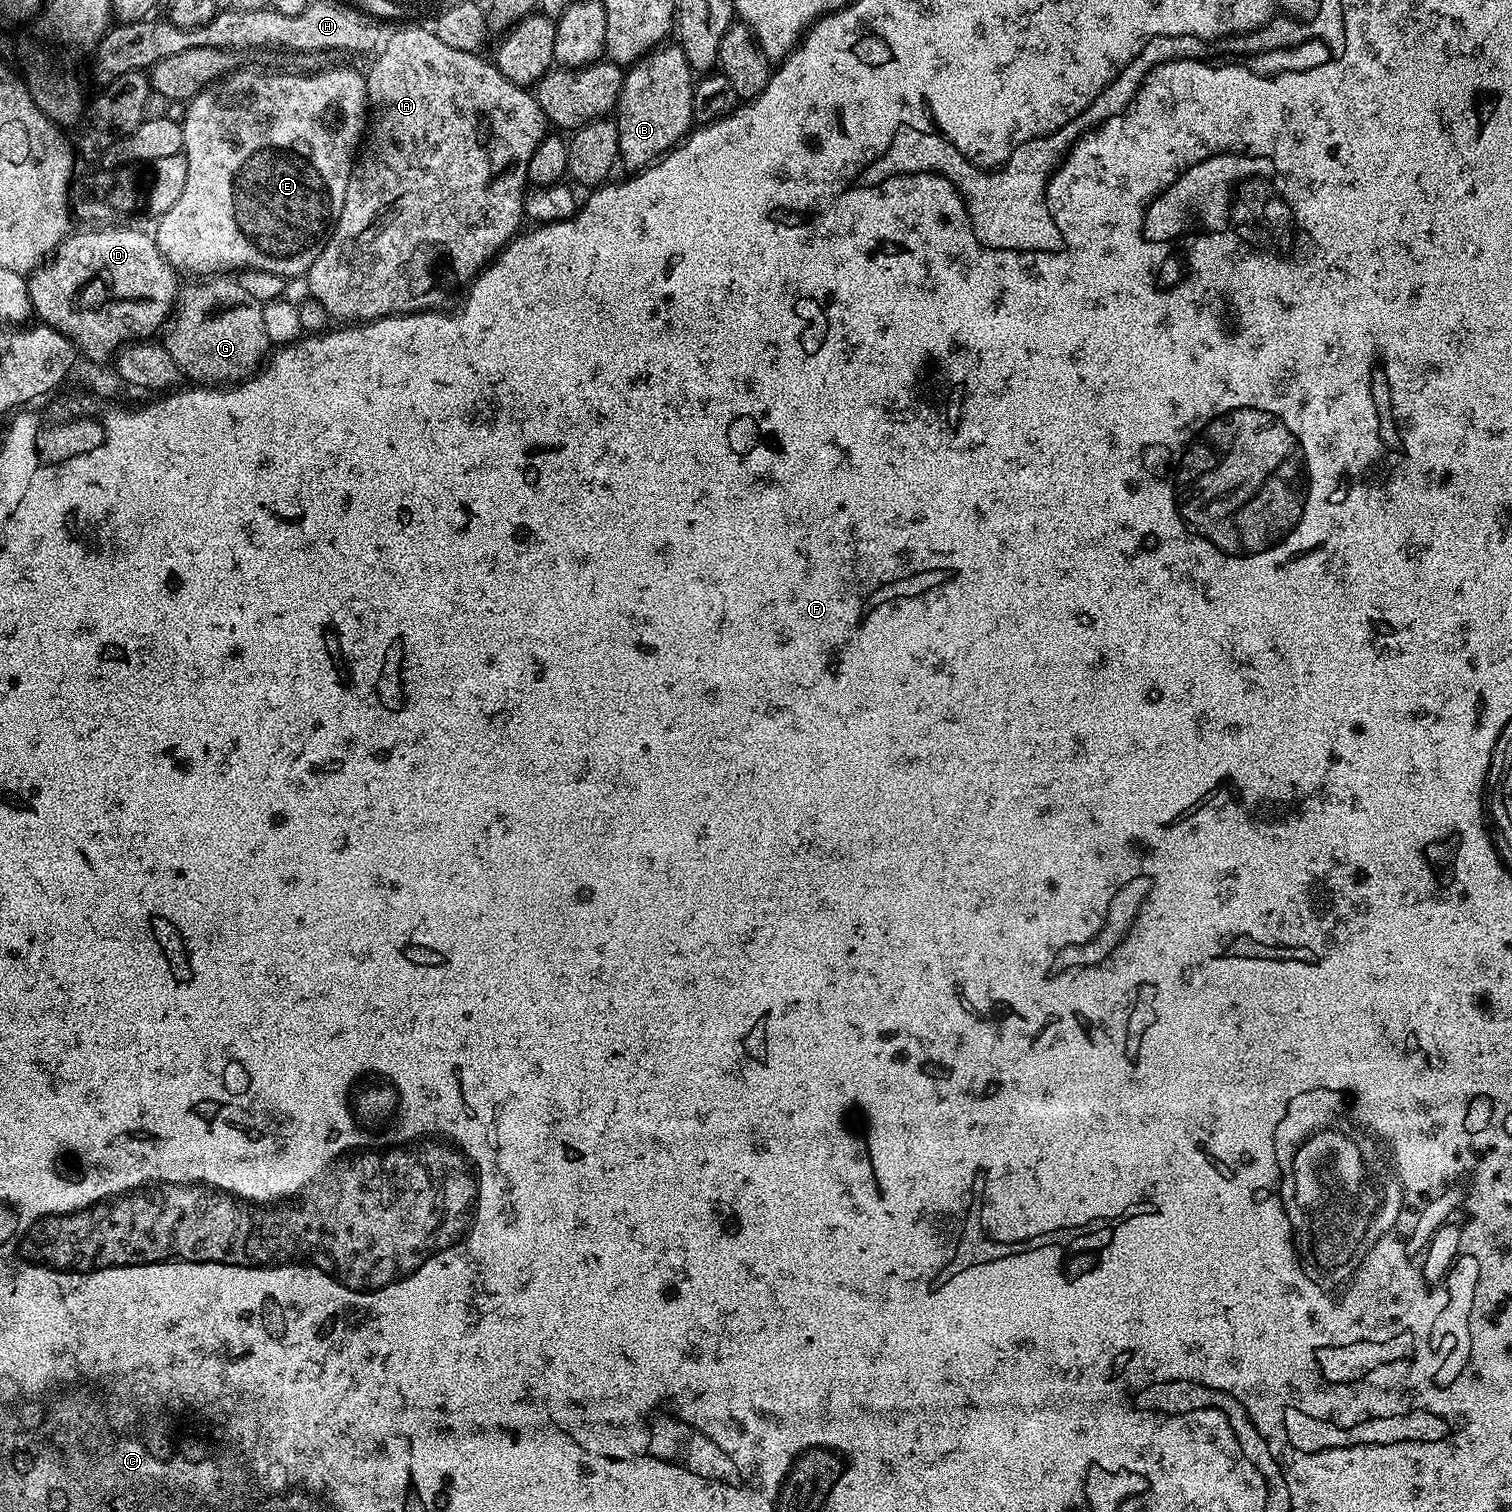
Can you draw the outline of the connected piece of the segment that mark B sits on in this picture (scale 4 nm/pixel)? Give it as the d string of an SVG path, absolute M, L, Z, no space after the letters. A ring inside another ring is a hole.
M668 42L663 46L652 49L651 52L647 52L642 60L636 61L625 71L624 81L622 82L622 90L620 91L620 97L616 103L614 109L614 119L616 121L616 129L618 130L618 146L620 147L620 160L626 167L632 168L628 170L643 170L650 164L656 163L662 156L667 156L677 144L683 141L684 137L692 131L694 127L694 121L692 118L692 89L694 87L694 69L686 62L686 54L680 49L679 43Z

